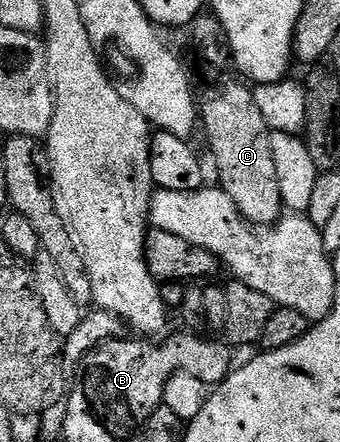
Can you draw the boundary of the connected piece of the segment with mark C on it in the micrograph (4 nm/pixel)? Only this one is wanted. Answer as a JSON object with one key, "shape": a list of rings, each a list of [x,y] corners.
{"shape":[[[228,82],[218,87],[213,98],[205,102],[203,99],[198,114],[202,119],[202,130],[212,137],[212,158],[220,173],[219,189],[234,200],[244,219],[263,228],[279,222],[282,217],[280,185],[268,125],[262,120],[262,112],[258,112],[258,104],[254,104],[252,90],[240,82]]]}

